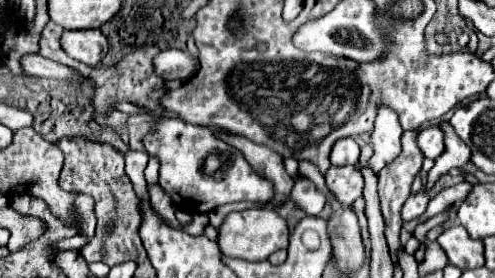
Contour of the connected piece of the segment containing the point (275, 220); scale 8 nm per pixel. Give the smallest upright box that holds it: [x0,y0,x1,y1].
[219,207,289,261]

